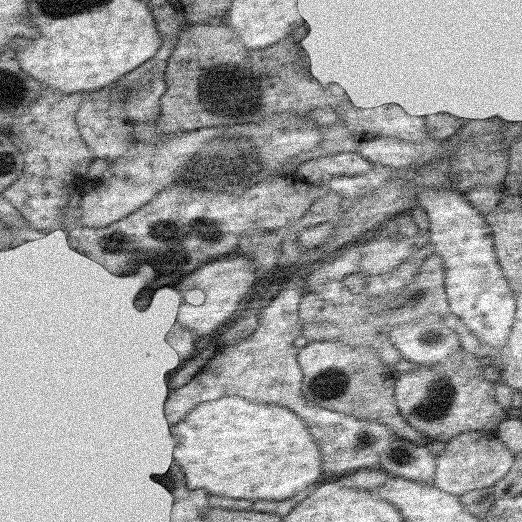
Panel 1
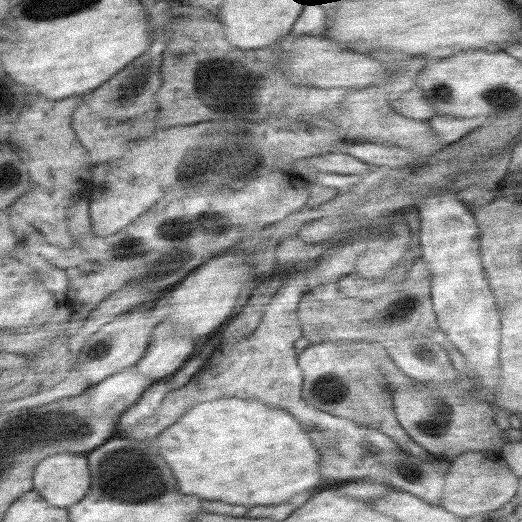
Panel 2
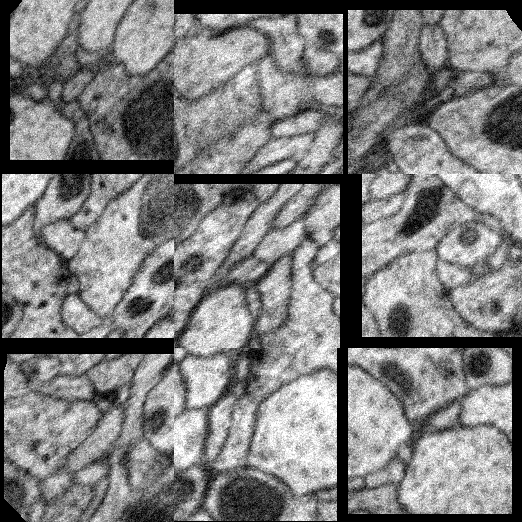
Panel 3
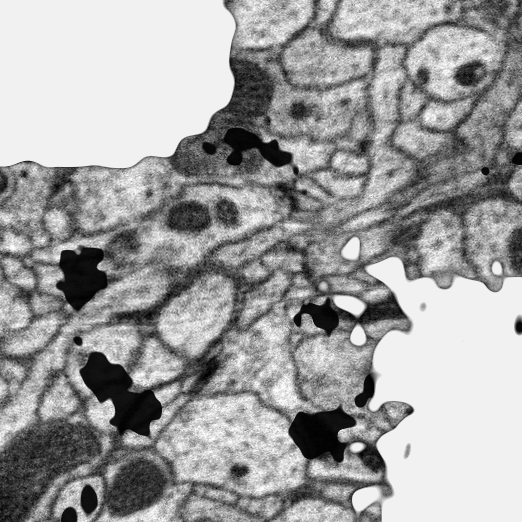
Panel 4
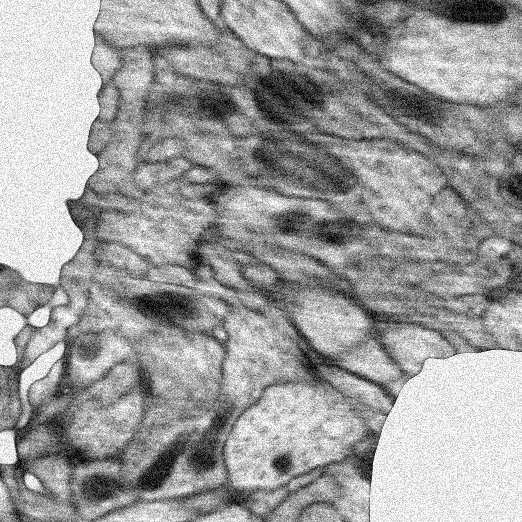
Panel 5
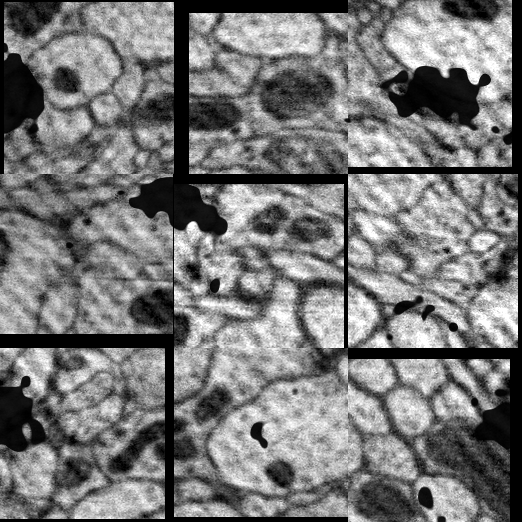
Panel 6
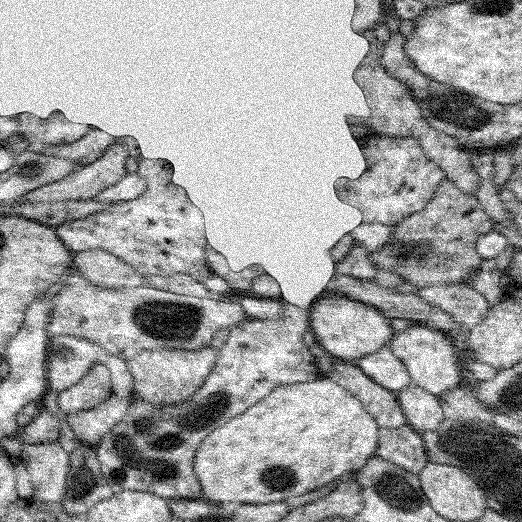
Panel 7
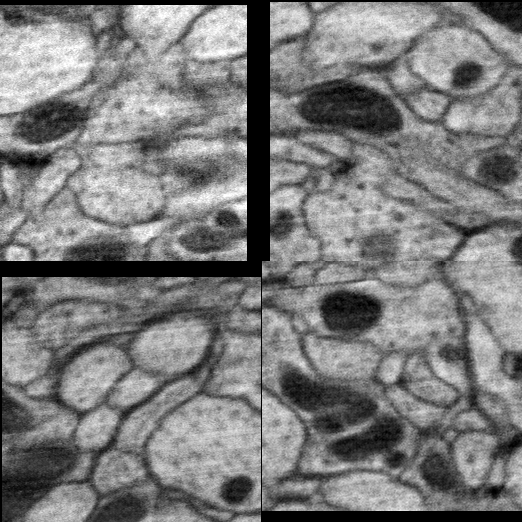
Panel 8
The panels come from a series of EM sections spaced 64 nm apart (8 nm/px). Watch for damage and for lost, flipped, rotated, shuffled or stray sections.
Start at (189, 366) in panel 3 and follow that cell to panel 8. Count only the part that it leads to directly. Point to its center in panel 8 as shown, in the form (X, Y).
(136, 386)

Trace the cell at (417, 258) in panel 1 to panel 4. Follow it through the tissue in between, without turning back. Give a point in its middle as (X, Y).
(342, 284)

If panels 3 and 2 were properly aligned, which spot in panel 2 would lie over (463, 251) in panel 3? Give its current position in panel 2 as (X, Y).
(420, 368)

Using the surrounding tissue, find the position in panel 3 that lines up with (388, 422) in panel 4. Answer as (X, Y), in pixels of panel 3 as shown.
(469, 328)

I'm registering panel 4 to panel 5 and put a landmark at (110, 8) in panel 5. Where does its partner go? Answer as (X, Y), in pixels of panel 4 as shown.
(411, 4)

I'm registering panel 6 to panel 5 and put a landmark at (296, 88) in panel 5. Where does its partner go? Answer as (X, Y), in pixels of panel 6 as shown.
(307, 82)

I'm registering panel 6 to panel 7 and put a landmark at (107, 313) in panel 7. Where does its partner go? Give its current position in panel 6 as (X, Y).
(114, 312)

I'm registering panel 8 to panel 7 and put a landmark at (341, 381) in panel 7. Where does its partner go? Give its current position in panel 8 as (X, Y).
(185, 397)

